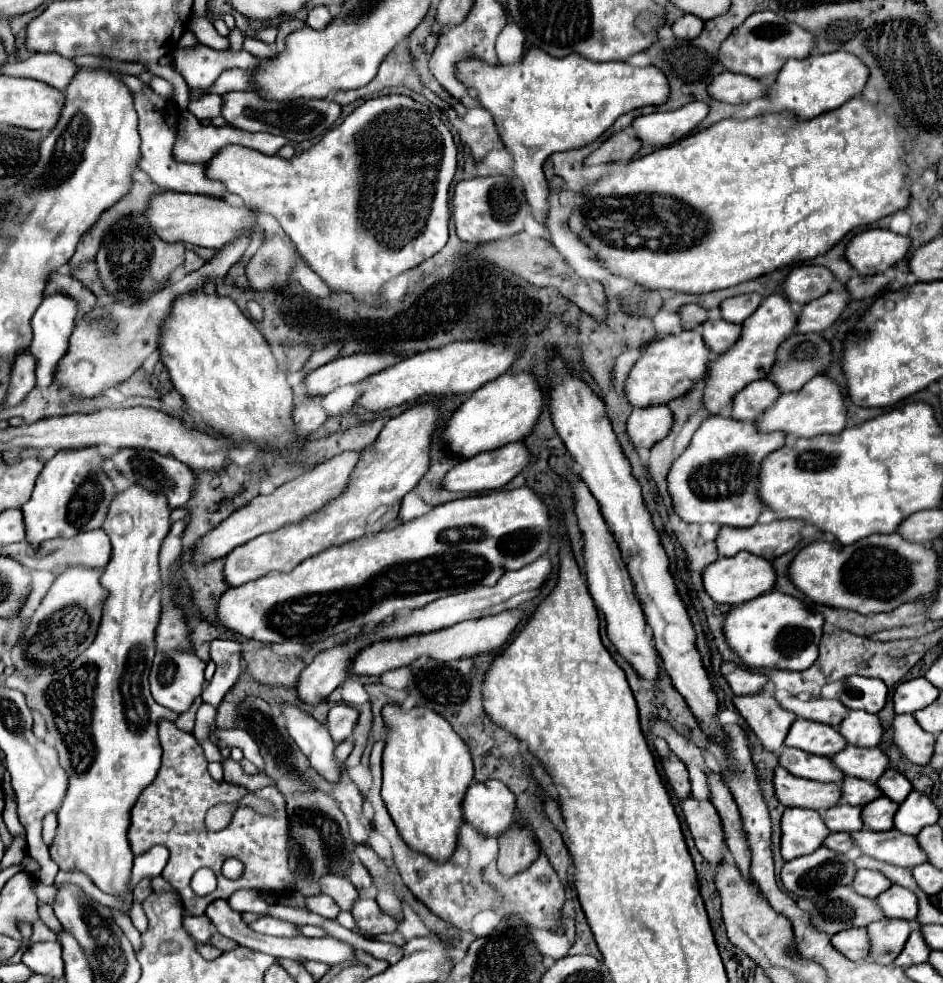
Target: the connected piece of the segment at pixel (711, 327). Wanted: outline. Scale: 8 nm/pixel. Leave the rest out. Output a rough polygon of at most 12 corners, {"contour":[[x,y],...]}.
{"contour":[[725,320],[701,324],[703,340],[725,354],[741,336],[741,326]]}

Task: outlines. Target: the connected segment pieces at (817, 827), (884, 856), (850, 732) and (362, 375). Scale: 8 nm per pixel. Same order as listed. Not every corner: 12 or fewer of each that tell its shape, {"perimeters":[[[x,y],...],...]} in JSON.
{"perimeters":[[[785,808],[781,856],[821,848],[831,830],[809,808]],[[899,830],[853,832],[859,852],[905,868],[927,860],[917,838]],[[851,710],[839,732],[851,746],[879,746],[879,716]],[[351,354],[307,374],[305,394],[325,396],[401,360]]]}

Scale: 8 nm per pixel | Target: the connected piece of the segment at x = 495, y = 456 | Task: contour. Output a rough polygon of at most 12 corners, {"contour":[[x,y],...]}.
{"contour":[[525,442],[461,460],[443,486],[499,490],[531,462]]}

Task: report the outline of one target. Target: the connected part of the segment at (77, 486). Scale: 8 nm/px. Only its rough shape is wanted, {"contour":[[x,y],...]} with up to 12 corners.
{"contour":[[95,446],[59,450],[21,508],[31,546],[101,528],[115,496]]}

